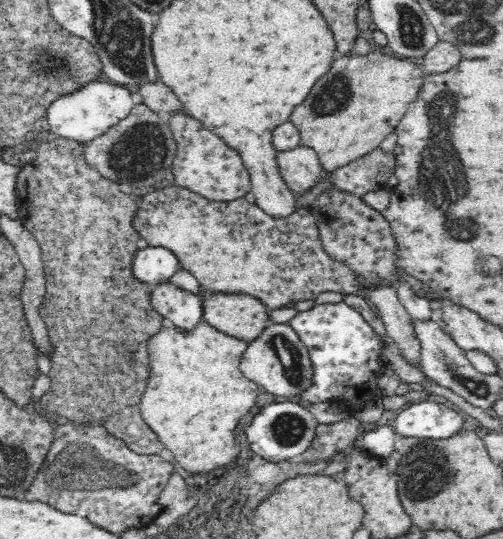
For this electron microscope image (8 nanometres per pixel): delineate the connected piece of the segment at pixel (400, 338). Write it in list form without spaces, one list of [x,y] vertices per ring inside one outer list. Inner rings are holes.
[[[380,285],[368,294],[380,314],[388,336],[402,351],[403,359],[410,365],[421,365],[421,342],[414,331],[413,319],[396,296],[397,285]]]

